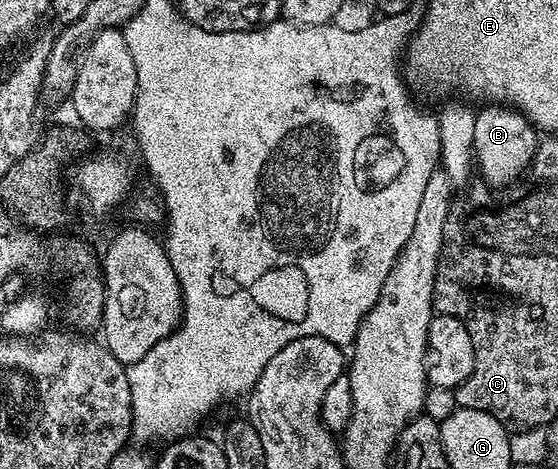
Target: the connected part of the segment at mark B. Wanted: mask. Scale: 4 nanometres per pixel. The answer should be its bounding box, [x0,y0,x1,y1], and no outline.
[474,106,541,190]

